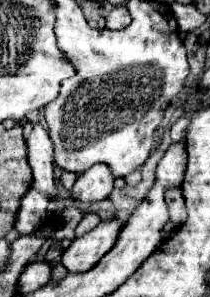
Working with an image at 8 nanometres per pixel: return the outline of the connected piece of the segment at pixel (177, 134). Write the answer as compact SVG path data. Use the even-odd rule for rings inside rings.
M183 115L183 117L179 117L179 119L177 119L177 123L171 127L171 143L185 141L187 123L189 123L189 115Z

